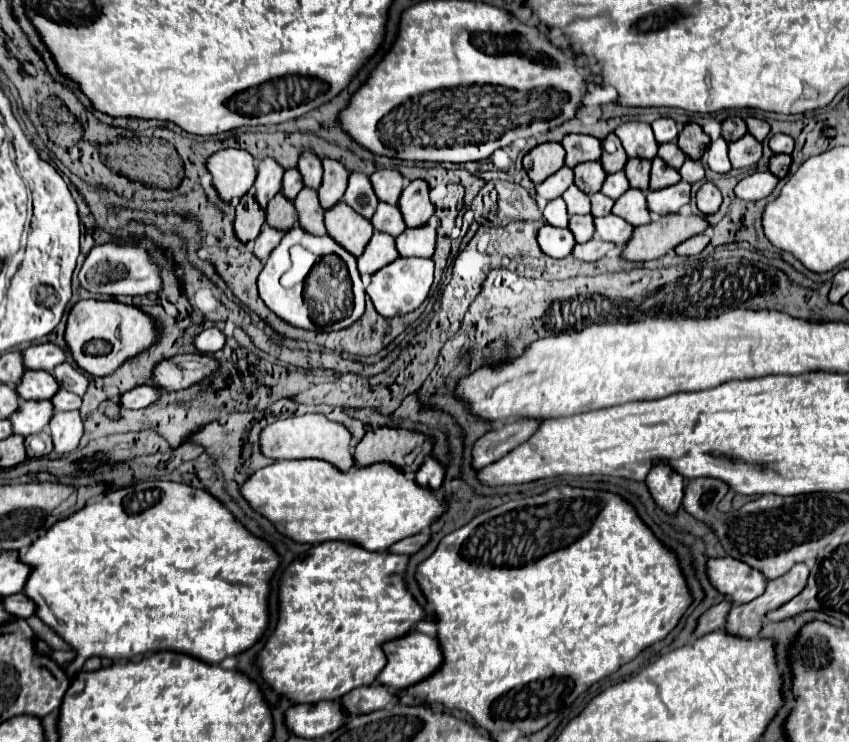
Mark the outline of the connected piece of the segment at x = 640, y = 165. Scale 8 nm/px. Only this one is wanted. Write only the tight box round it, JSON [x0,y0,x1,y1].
[624,159,652,191]

